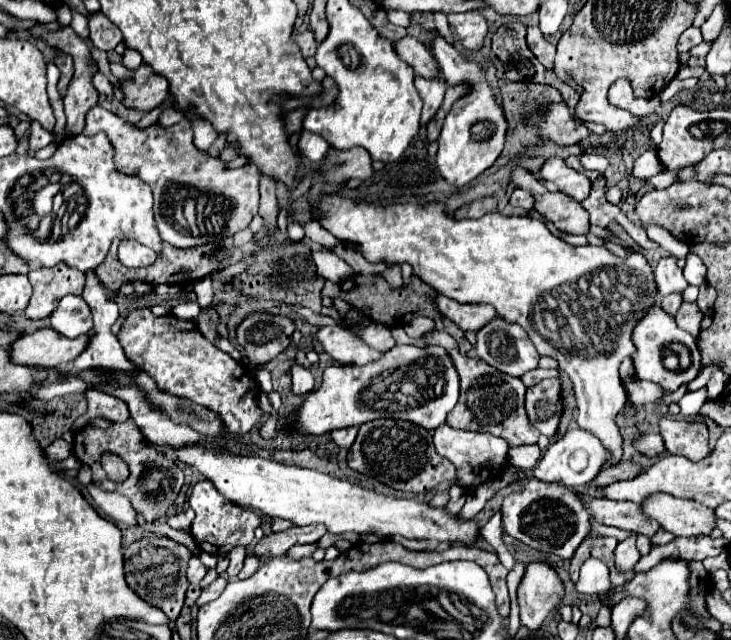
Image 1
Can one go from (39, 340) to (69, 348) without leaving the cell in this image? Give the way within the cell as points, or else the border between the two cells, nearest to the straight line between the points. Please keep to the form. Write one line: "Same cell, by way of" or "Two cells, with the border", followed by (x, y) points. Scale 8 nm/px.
Same cell, by way of (54, 344)

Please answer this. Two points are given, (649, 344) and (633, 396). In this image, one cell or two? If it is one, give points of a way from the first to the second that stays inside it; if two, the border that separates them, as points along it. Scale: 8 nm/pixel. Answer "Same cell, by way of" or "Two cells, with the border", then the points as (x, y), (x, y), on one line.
Two cells, with the border (635, 377), (640, 380), (651, 381), (662, 386), (666, 393)

